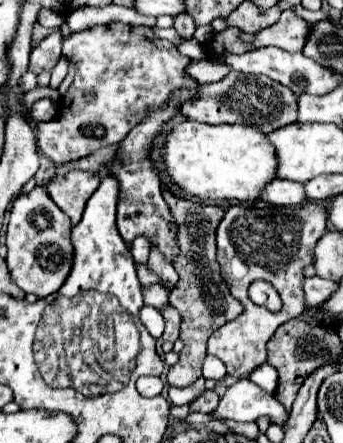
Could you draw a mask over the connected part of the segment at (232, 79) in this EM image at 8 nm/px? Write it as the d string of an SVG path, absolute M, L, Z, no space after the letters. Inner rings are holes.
M229 71L225 79L201 85L199 95L181 107L181 115L211 125L245 123L261 129L263 133L271 133L287 123L297 121L297 95L265 75L243 75L239 71Z

